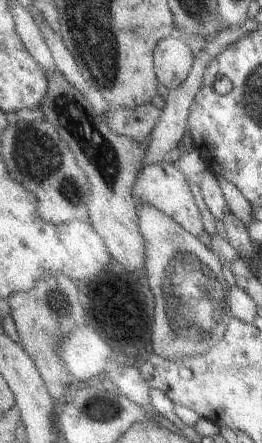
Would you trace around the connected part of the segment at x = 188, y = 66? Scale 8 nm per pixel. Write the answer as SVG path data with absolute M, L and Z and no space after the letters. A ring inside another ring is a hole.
M181 36L165 39L156 50L156 71L160 83L170 91L184 86L196 66L196 55Z

